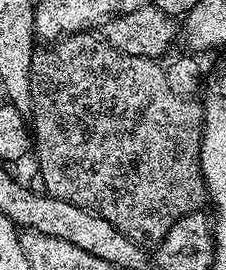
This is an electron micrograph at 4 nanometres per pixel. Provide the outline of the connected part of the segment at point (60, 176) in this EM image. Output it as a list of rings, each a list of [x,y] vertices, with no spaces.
[[[93,32],[67,34],[58,38],[56,42],[46,45],[44,47],[46,50],[38,49],[34,53],[30,72],[31,100],[33,101],[31,146],[35,154],[37,150],[37,166],[41,169],[38,170],[39,177],[45,185],[45,193],[52,198],[67,200],[67,204],[79,204],[79,208],[103,216],[103,220],[107,220],[107,224],[115,224],[115,228],[119,228],[119,232],[123,232],[135,244],[139,244],[143,248],[153,248],[163,240],[163,236],[167,236],[167,232],[171,232],[171,224],[175,224],[183,216],[200,211],[204,207],[201,205],[206,205],[205,179],[201,177],[201,174],[193,174],[193,170],[189,170],[189,166],[181,166],[181,162],[177,162],[177,158],[173,158],[173,150],[169,150],[169,142],[157,142],[157,146],[153,146],[153,150],[149,150],[149,146],[145,146],[145,126],[137,126],[137,134],[125,134],[125,146],[121,146],[121,114],[173,114],[175,92],[171,92],[171,88],[167,84],[165,66],[158,59],[127,56],[123,52],[111,48],[104,37],[97,35],[96,38],[95,35],[96,33]]]

